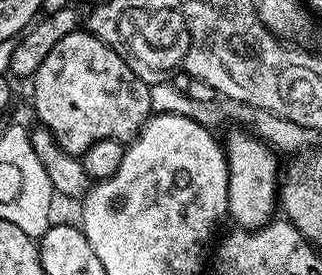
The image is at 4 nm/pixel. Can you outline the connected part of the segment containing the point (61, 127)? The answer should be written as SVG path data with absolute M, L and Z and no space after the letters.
M87 29L71 31L54 49L50 49L46 61L38 65L36 74L31 76L32 107L36 110L39 126L45 127L56 146L68 155L83 156L86 149L90 149L103 139L118 139L131 141L144 128L153 114L150 103L149 84L143 83L135 73L98 37L94 37Z

